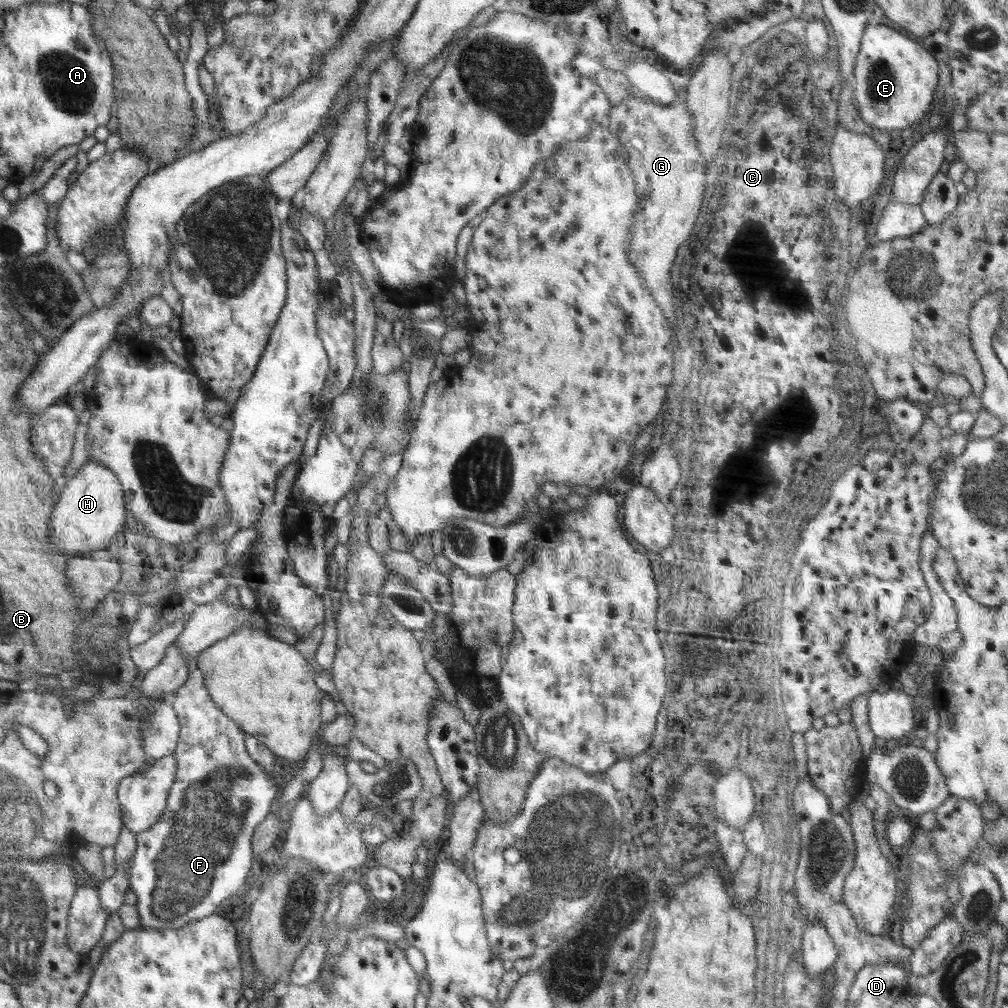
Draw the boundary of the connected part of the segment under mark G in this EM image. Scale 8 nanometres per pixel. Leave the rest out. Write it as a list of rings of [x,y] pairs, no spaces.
[[[630,95],[611,108],[606,125],[626,152],[628,170],[637,186],[639,207],[635,212],[632,244],[628,260],[636,267],[654,300],[666,316],[674,316],[670,268],[678,246],[690,236],[704,200],[704,158],[694,140],[694,120],[683,95],[672,104],[654,103]]]

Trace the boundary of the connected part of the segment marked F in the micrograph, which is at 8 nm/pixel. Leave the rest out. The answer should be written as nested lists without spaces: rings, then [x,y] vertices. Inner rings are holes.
[[[198,669],[189,672],[186,685],[182,685],[176,691],[176,694],[171,698],[171,703],[180,722],[179,739],[173,752],[177,764],[174,782],[170,786],[167,803],[163,815],[158,819],[158,822],[143,833],[139,832],[136,835],[136,850],[132,855],[130,870],[127,870],[129,890],[132,890],[137,898],[136,908],[140,915],[140,929],[177,929],[188,925],[189,922],[200,921],[201,918],[208,917],[209,914],[212,914],[226,900],[226,896],[236,894],[240,890],[240,886],[244,884],[244,880],[246,880],[246,876],[250,872],[250,866],[252,866],[254,830],[270,814],[270,804],[272,804],[272,800],[274,800],[278,789],[284,788],[278,786],[276,783],[278,782],[278,778],[272,774],[267,774],[259,764],[254,762],[248,748],[245,746],[245,732],[212,701],[204,685],[204,677],[202,677],[202,673]]]

